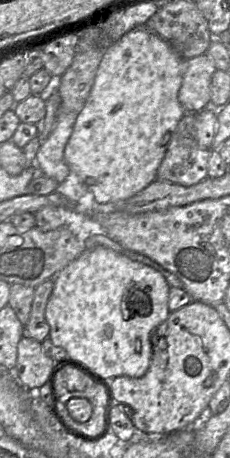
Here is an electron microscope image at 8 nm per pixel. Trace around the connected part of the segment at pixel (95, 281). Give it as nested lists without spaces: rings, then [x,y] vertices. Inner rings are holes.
[[[95,247],[87,249],[56,275],[53,291],[48,299],[45,318],[50,326],[49,339],[55,346],[63,348],[69,357],[89,366],[105,378],[127,376],[142,377],[148,370],[152,356],[152,331],[167,320],[170,286],[164,276],[156,269],[139,261],[117,253],[109,248]],[[132,291],[143,291],[149,298],[149,313],[133,313],[130,318],[125,313],[125,306],[130,305]],[[137,340],[141,341],[141,350],[136,350]]]

